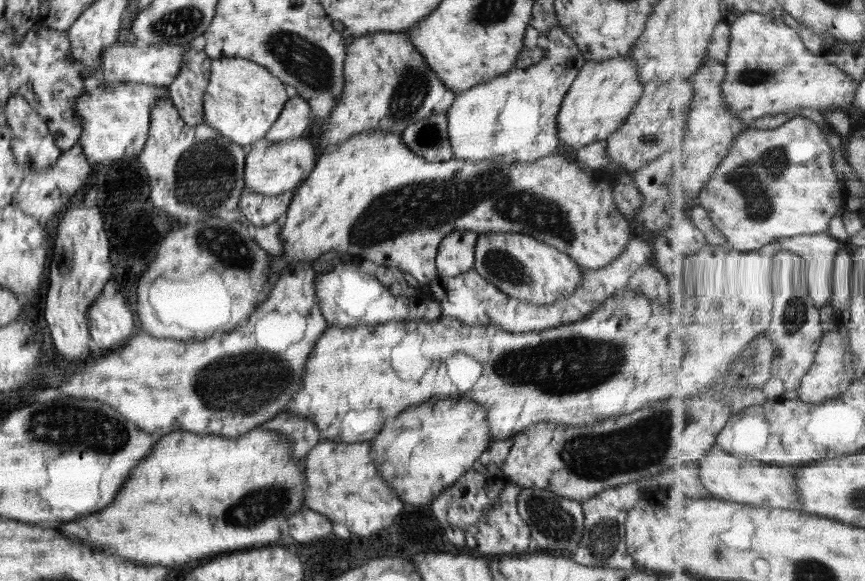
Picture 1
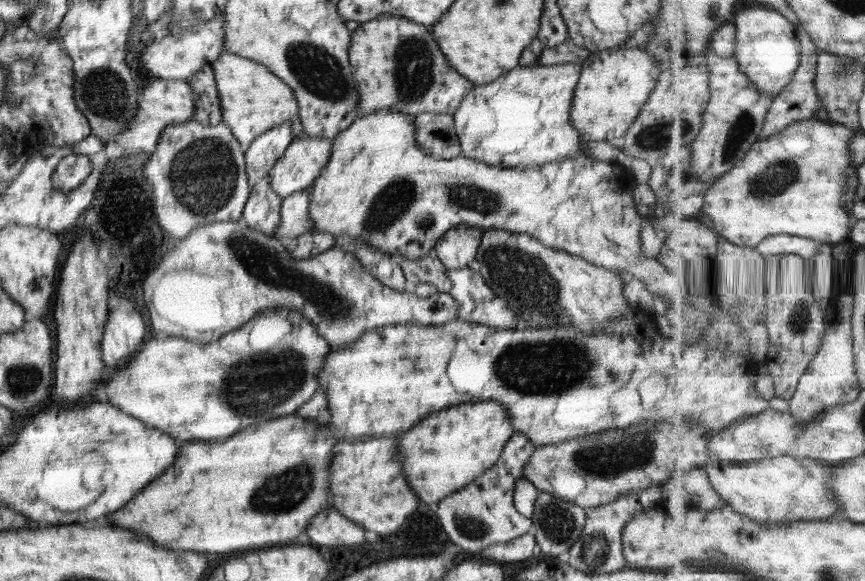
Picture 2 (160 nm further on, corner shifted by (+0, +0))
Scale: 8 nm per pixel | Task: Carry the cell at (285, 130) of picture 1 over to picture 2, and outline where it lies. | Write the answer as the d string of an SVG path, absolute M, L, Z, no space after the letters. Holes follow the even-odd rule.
M282 122L254 138L244 152L247 182L256 183L260 178L267 177L270 168L292 140L290 122Z

